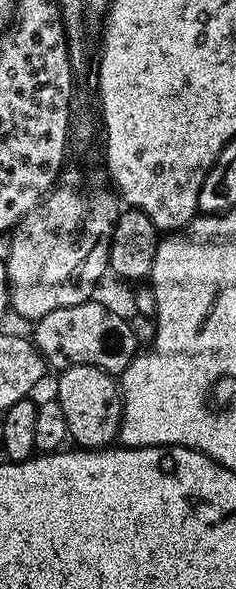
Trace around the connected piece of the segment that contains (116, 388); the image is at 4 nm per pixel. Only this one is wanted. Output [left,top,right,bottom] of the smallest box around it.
[57,364,123,449]

